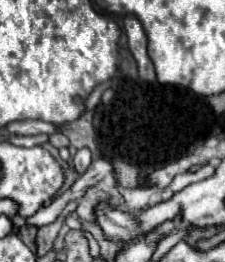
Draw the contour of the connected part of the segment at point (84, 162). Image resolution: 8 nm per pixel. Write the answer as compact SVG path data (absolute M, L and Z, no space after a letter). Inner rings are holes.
M88 148L78 150L76 156L72 158L72 162L74 162L74 170L76 170L78 174L82 174L82 172L90 166L90 162L92 162L92 154L90 154L90 150L88 150Z

